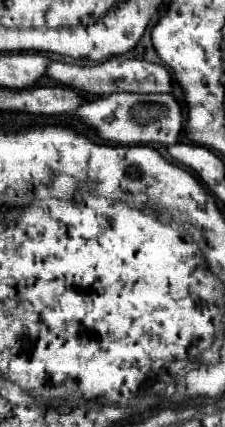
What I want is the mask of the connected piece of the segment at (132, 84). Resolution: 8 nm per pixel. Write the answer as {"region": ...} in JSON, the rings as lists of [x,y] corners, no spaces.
{"region":[[[112,56],[106,62],[90,66],[90,68],[72,66],[72,64],[66,64],[66,62],[52,62],[48,66],[48,76],[66,84],[66,86],[70,86],[70,88],[76,88],[76,90],[88,92],[88,94],[96,94],[96,96],[114,94],[114,92],[148,94],[148,92],[172,92],[174,90],[166,66],[146,62],[146,60],[136,60],[136,58],[120,58],[120,56]]]}

